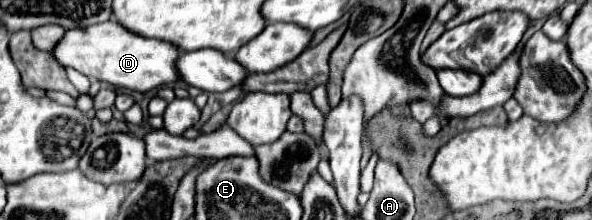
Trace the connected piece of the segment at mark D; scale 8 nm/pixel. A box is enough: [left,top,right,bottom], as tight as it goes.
[49,18,179,92]

